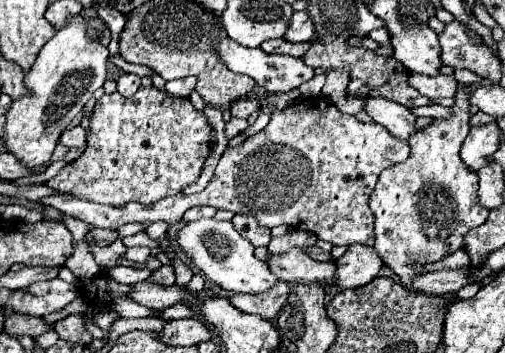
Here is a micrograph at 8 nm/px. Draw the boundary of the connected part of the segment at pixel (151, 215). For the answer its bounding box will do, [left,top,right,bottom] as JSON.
[38,97,410,245]

